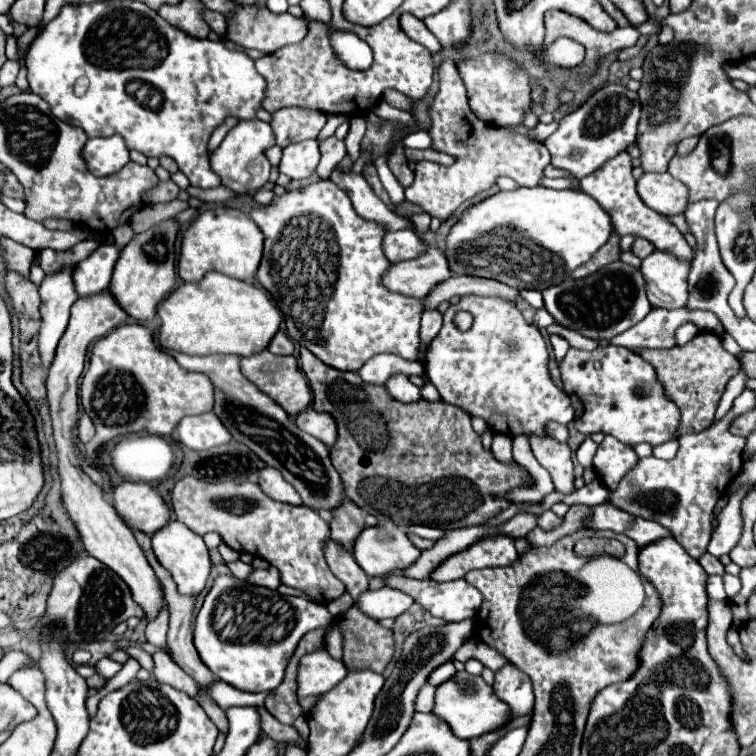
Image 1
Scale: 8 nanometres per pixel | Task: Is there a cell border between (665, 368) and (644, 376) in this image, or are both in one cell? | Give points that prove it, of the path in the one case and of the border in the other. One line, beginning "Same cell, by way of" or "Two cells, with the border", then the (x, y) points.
Two cells, with the border (637, 353), (654, 367), (656, 378), (660, 382), (661, 387), (664, 387), (664, 394), (672, 400), (680, 411), (680, 425), (676, 430), (675, 437)

